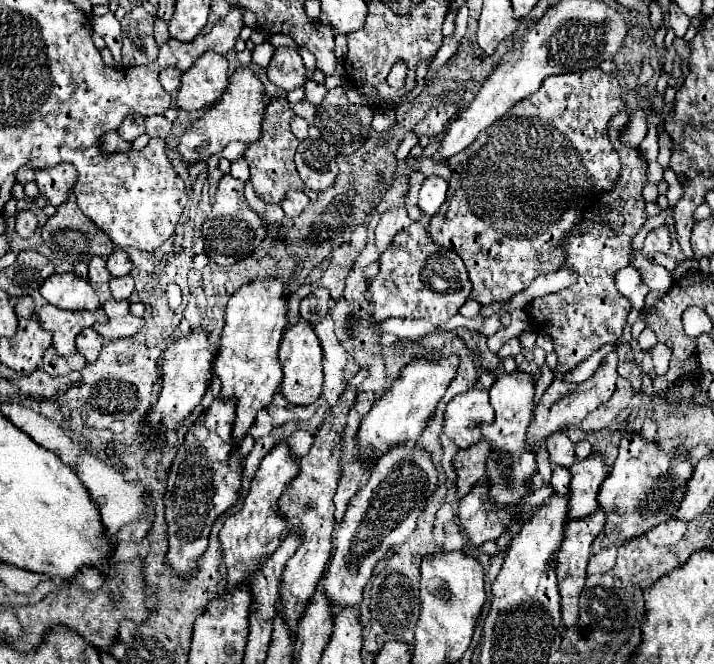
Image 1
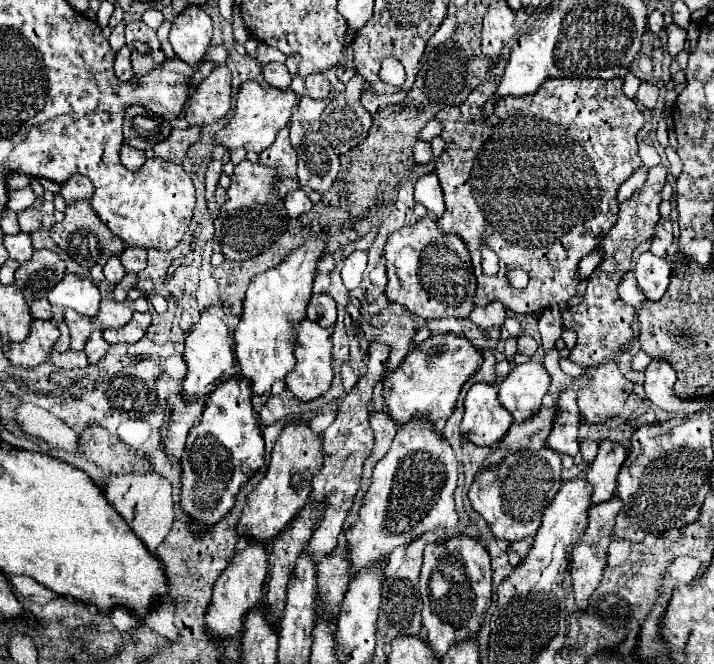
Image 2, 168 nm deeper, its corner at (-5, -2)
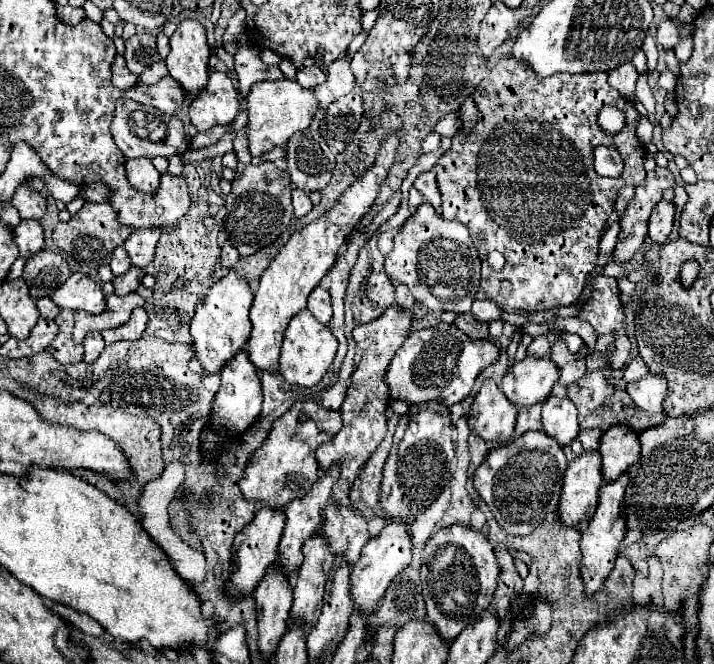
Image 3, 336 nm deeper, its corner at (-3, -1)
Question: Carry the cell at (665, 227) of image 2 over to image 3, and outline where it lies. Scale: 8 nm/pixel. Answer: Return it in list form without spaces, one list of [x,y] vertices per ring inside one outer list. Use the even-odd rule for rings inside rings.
[[[661,201],[651,217],[649,217],[649,237],[655,245],[663,245],[673,229],[673,213],[675,213],[675,207],[673,203],[669,201]]]

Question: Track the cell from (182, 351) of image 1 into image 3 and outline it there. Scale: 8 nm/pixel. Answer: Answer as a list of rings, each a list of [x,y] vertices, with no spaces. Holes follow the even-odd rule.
[[[229,271],[219,281],[211,283],[205,291],[203,303],[195,309],[195,315],[191,319],[191,337],[195,345],[195,357],[203,367],[205,375],[219,373],[229,359],[233,359],[243,343],[247,341],[247,335],[251,333],[249,323],[249,309],[253,303],[253,293],[237,273]]]

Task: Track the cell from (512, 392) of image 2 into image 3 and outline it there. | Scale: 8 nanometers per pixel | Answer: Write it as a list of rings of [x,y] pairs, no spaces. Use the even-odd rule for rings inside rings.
[[[525,357],[523,361],[515,361],[513,367],[507,371],[507,375],[501,381],[501,391],[505,393],[505,397],[513,405],[529,407],[529,405],[545,401],[557,379],[559,379],[559,369],[555,367],[555,363],[551,363],[551,359],[547,359],[547,357]]]

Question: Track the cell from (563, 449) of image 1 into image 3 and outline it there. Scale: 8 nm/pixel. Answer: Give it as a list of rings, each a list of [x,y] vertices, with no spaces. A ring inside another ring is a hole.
[[[549,397],[543,403],[543,415],[541,415],[543,431],[555,439],[561,447],[571,445],[579,435],[579,423],[577,423],[577,411],[571,399],[563,397]]]

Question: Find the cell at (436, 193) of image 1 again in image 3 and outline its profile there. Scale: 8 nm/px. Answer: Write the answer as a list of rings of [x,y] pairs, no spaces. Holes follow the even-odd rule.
[[[427,171],[427,173],[421,173],[415,181],[415,189],[425,197],[427,203],[431,203],[437,211],[441,207],[441,193],[437,189],[437,183],[435,183],[435,171]]]

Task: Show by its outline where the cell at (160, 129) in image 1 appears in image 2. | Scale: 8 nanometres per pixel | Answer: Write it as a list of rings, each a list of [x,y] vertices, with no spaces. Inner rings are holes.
[[[191,126],[187,130],[173,128],[171,136],[167,140],[163,140],[161,144],[157,144],[153,148],[153,152],[161,160],[169,160],[169,162],[175,162],[175,164],[183,164],[183,158],[187,154],[187,150],[195,142],[199,142],[199,138],[201,138],[201,126]]]

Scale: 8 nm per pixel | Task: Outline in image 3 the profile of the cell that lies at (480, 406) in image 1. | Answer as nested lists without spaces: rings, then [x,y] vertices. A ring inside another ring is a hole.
[[[485,379],[469,413],[469,427],[485,441],[505,443],[515,427],[517,407],[507,401],[495,381]]]

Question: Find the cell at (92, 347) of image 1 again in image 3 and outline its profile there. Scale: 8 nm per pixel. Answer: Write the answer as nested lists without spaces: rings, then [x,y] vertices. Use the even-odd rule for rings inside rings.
[[[93,331],[93,333],[87,333],[85,335],[85,341],[83,341],[83,347],[85,347],[85,361],[87,363],[95,363],[97,357],[101,355],[105,343],[103,343],[103,337],[99,331]]]

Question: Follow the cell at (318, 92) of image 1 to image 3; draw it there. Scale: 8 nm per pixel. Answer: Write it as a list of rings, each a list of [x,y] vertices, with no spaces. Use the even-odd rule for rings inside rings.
[[[315,65],[313,67],[301,67],[301,69],[297,69],[297,83],[301,87],[305,87],[305,89],[315,89],[317,85],[325,83],[325,79],[327,79],[325,71],[319,69],[319,67],[315,67]]]

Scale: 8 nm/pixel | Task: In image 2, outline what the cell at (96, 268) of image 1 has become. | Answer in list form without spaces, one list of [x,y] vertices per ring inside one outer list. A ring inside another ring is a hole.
[[[119,256],[109,258],[109,260],[107,260],[107,264],[105,264],[105,268],[103,268],[103,272],[105,272],[107,282],[111,282],[111,284],[121,282],[121,278],[125,276],[125,268],[123,268],[123,264],[121,264]]]

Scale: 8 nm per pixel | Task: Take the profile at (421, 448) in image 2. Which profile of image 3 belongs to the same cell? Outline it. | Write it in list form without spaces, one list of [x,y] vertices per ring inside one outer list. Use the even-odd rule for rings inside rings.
[[[413,405],[397,423],[393,435],[393,447],[383,467],[379,505],[383,513],[389,513],[389,521],[411,525],[415,517],[429,507],[445,489],[445,481],[451,481],[451,461],[455,457],[451,439],[449,413],[437,411],[445,407],[435,405]]]

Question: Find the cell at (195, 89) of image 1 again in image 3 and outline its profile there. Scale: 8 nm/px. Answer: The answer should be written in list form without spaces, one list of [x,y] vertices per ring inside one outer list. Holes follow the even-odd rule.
[[[211,71],[207,85],[193,99],[189,107],[191,123],[197,131],[207,131],[215,125],[231,123],[239,113],[237,89],[233,87],[227,73]]]

